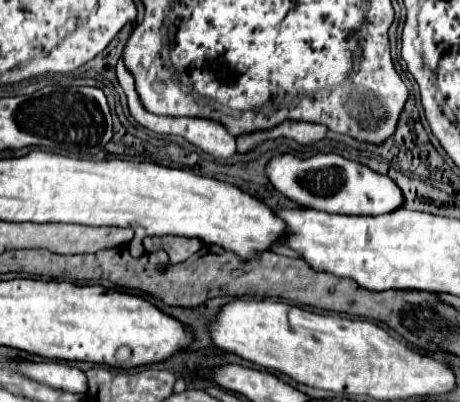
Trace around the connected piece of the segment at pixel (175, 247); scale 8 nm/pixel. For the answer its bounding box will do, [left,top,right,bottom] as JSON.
[144,237,204,263]

